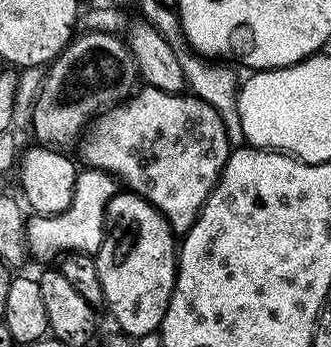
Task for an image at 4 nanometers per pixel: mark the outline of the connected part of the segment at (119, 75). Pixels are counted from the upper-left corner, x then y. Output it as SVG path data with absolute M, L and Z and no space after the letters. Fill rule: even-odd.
M103 30L78 33L66 46L64 52L49 63L44 73L45 79L33 104L31 130L38 143L50 148L69 148L65 146L71 145L73 141L76 143L86 133L87 127L94 119L132 98L139 86L137 65L128 45L118 35L106 34Z

